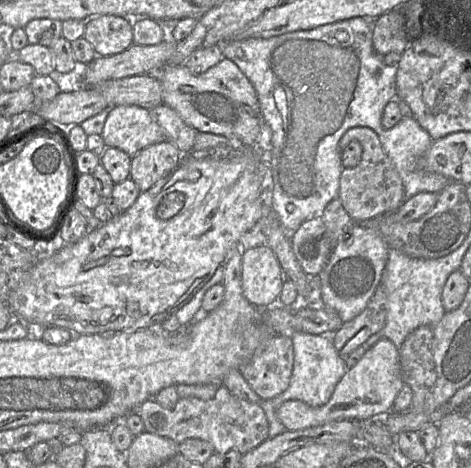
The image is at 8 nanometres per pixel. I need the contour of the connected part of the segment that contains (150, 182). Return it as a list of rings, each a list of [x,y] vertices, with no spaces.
[[[169,140],[150,145],[132,157],[130,178],[137,184],[141,192],[147,191],[178,167],[182,154],[176,145]]]

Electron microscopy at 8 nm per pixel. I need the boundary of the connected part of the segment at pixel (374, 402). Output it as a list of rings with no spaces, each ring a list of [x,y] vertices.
[[[381,339],[349,368],[337,383],[329,401],[312,407],[301,400],[287,400],[277,409],[277,416],[287,430],[301,430],[338,420],[377,420],[393,411],[394,401],[404,380],[400,364],[400,349],[389,339]]]

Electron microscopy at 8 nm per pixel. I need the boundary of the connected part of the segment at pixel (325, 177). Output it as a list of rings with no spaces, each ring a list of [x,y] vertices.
[[[353,17],[267,39],[227,40],[218,44],[221,45],[224,58],[236,63],[252,83],[259,99],[262,121],[270,127],[270,167],[274,181],[273,209],[289,233],[295,232],[307,220],[322,217],[326,206],[338,197],[340,177],[344,169],[339,142],[343,135],[354,127],[368,127],[378,134],[386,155],[401,177],[405,199],[423,192],[438,194],[451,182],[455,182],[422,167],[422,157],[433,140],[414,118],[403,117],[391,129],[382,126],[385,106],[392,100],[398,100],[396,92],[398,68],[386,65],[384,56],[373,48],[372,35],[376,19]]]

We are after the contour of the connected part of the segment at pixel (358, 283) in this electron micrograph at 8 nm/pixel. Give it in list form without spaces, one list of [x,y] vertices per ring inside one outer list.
[[[355,224],[338,242],[320,272],[321,297],[325,307],[338,313],[343,323],[351,321],[374,295],[388,260],[388,246],[379,232]]]

